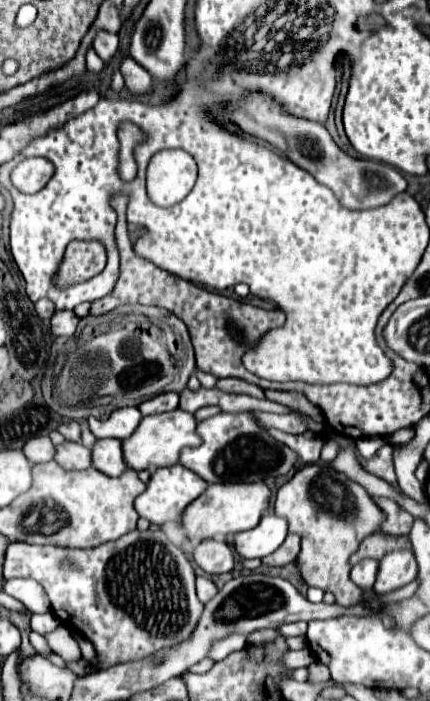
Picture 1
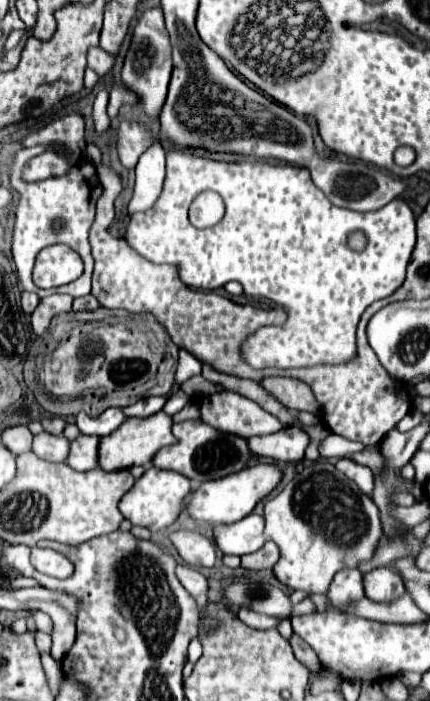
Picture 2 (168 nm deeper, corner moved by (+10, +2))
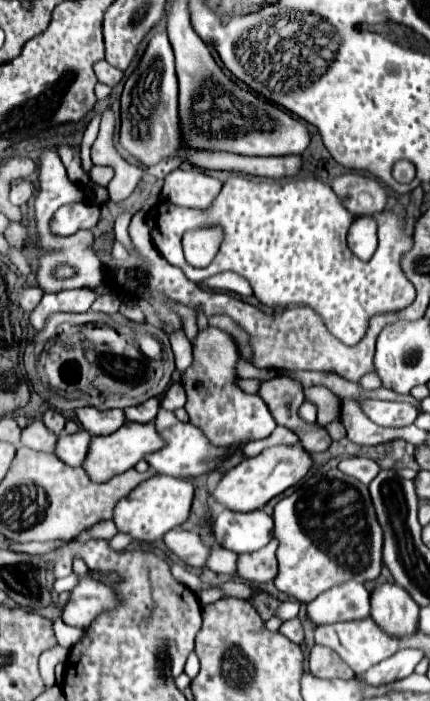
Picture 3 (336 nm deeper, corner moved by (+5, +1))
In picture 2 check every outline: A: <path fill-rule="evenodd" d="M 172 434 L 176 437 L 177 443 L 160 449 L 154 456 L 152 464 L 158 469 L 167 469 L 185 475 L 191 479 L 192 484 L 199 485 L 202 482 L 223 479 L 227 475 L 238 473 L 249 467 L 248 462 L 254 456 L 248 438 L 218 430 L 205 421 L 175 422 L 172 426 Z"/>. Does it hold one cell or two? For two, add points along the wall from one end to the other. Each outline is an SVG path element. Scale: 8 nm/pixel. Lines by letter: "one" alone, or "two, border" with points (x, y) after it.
A: one

